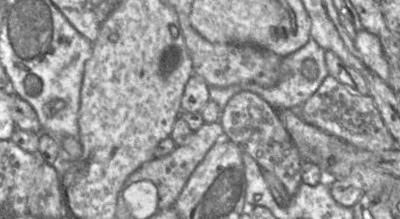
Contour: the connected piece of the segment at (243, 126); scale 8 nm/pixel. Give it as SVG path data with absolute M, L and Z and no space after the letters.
M241 91L235 94L221 111L219 119L224 134L243 153L250 155L261 169L273 173L284 185L290 197L300 186L302 158L283 126L276 109L256 93Z

